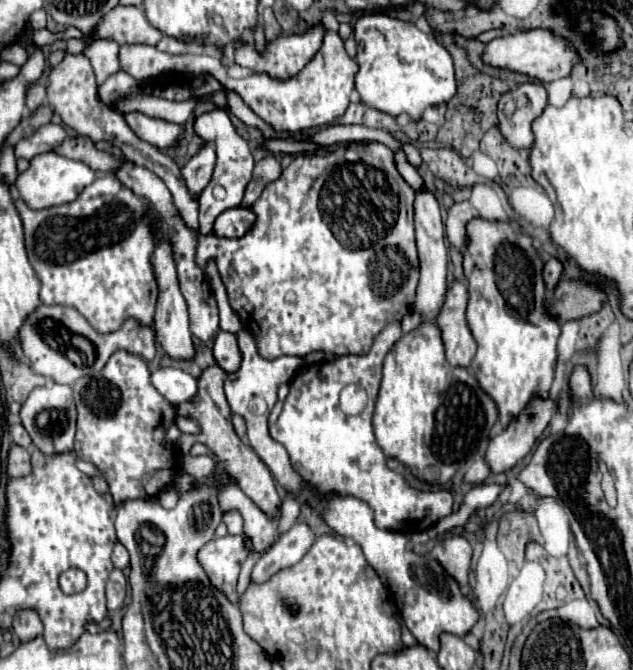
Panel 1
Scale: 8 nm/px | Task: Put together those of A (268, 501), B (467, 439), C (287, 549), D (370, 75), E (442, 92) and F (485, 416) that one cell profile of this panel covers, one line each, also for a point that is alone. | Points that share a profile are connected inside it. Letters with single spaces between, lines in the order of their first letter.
A
B F
C
D E

